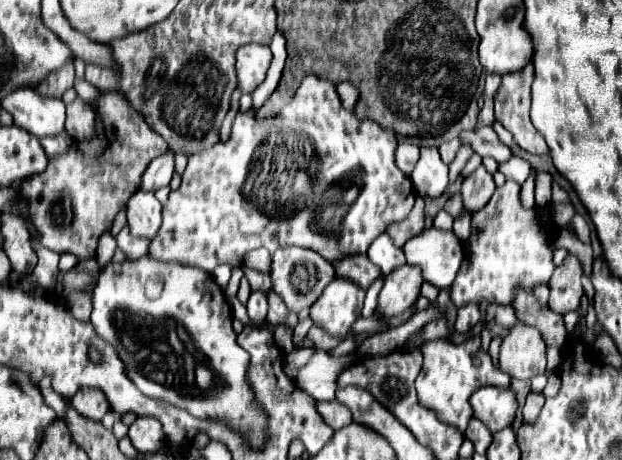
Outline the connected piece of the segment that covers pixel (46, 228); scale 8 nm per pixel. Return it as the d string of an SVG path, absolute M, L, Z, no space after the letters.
M106 93L98 101L94 101L92 107L96 111L96 143L92 139L84 145L78 145L78 149L70 147L66 153L50 159L46 171L42 171L40 175L32 175L20 183L20 191L26 201L32 223L40 231L40 245L54 253L74 253L78 259L94 255L98 237L112 225L116 213L130 199L130 195L138 191L140 175L144 173L146 163L150 163L156 155L168 151L168 143L164 141L164 137L148 127L144 115L140 115L128 103L128 99Z

